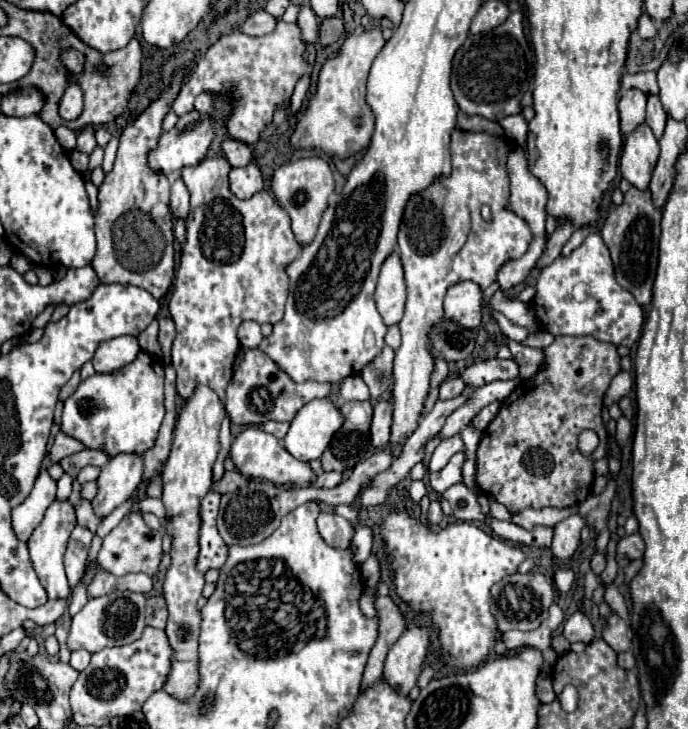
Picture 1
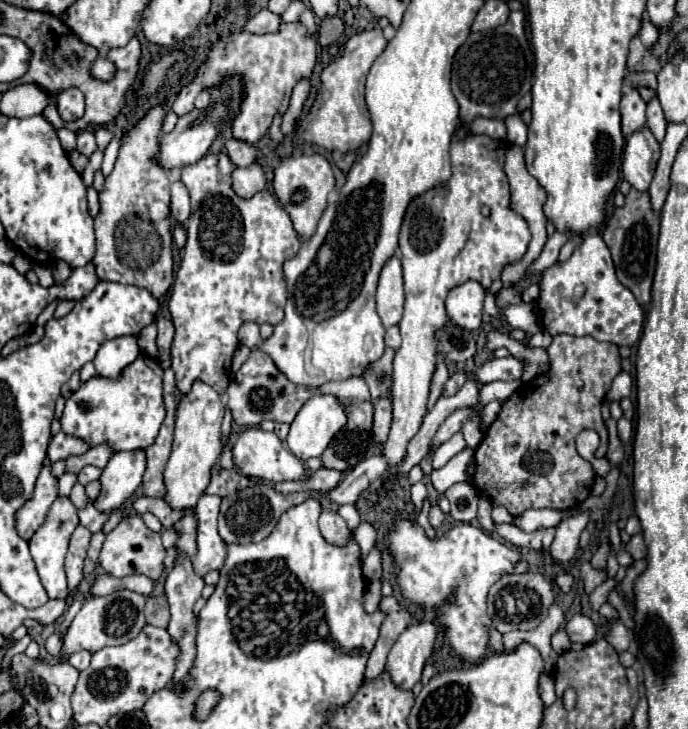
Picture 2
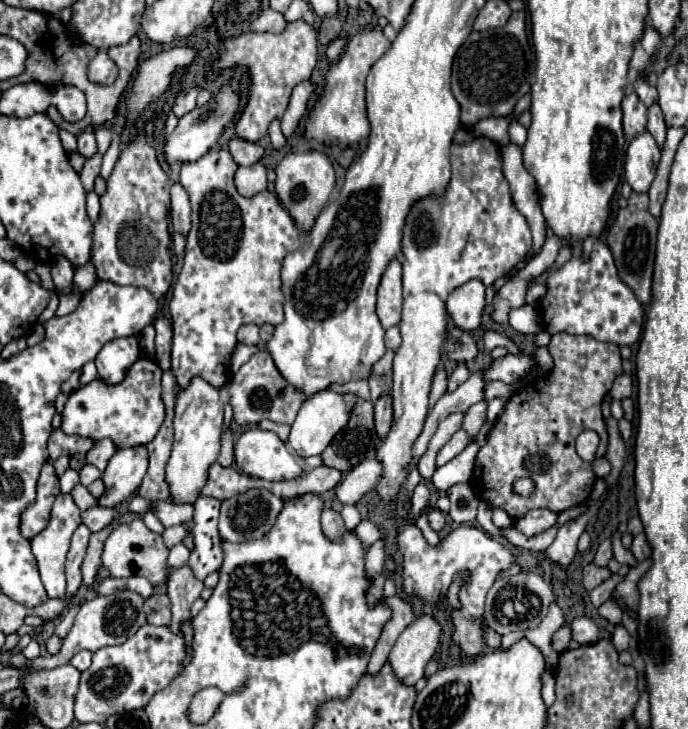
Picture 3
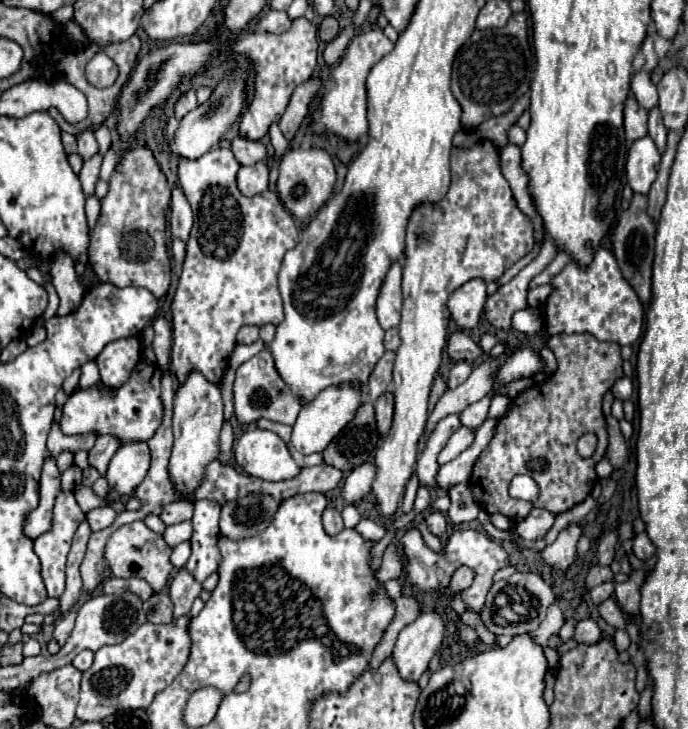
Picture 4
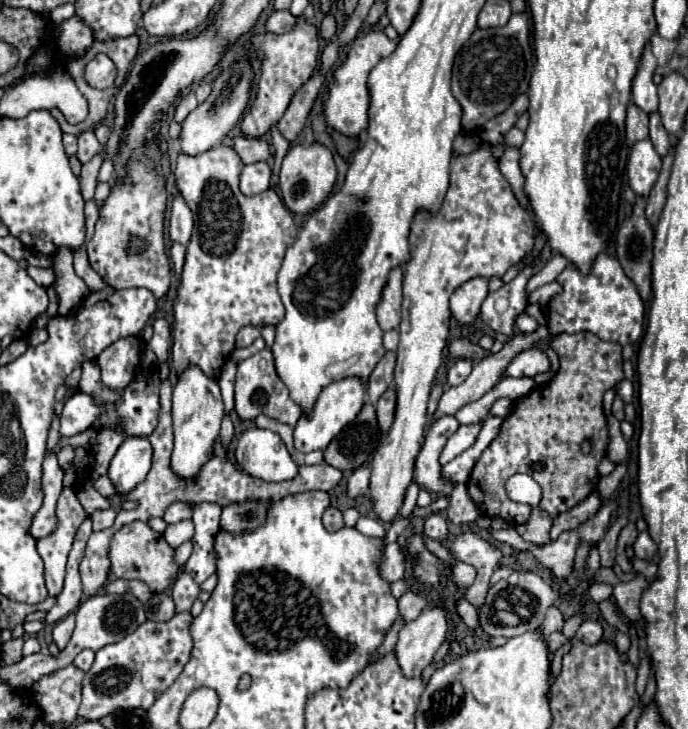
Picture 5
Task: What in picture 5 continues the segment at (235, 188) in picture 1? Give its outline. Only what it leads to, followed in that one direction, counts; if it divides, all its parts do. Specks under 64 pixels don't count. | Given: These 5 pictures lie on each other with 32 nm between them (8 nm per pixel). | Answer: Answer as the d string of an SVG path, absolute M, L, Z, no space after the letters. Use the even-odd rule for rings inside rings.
M266 162L248 164L248 166L244 166L244 170L240 174L240 190L246 196L260 194L260 192L268 190L270 176L272 176L272 170L270 170L270 166Z

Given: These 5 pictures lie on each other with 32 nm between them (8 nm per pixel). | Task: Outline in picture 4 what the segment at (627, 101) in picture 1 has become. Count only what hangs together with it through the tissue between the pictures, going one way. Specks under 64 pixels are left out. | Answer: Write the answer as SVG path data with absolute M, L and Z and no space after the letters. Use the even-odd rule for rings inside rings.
M632 96L626 102L624 128L626 128L626 140L628 142L640 140L640 136L648 134L648 112Z

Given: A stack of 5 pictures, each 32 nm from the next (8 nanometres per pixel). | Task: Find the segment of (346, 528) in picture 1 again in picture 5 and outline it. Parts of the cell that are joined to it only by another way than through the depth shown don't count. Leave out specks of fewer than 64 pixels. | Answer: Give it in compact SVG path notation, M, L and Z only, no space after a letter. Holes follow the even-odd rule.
M330 506L326 512L324 512L324 518L322 518L324 526L328 530L340 530L344 526L344 520L342 520L342 512L334 506Z

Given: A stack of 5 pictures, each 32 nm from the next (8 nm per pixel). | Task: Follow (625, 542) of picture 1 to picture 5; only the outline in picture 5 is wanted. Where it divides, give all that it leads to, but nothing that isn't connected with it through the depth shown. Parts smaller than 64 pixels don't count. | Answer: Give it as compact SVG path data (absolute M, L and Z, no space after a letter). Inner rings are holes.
M640 532L640 536L638 536L638 540L634 542L634 552L636 552L636 556L640 558L640 560L652 560L654 558L654 554L656 554L656 544L654 544L654 540L650 538L650 534L648 532Z

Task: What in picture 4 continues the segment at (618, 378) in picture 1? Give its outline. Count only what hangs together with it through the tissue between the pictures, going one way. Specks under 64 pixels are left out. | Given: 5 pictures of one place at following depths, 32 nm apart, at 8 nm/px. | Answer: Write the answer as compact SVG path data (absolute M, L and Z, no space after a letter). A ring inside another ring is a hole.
M620 378L620 380L614 384L612 392L614 392L614 396L620 398L620 400L630 400L630 396L632 396L632 380L630 380L630 378Z

